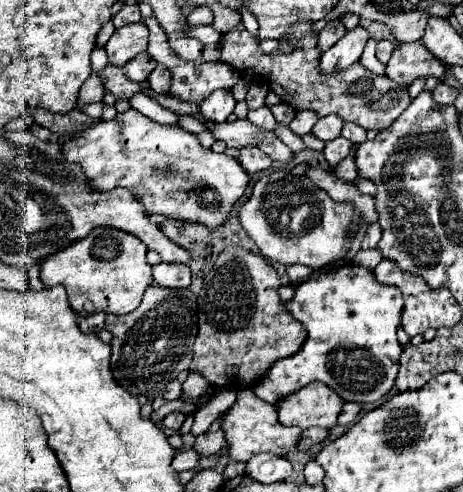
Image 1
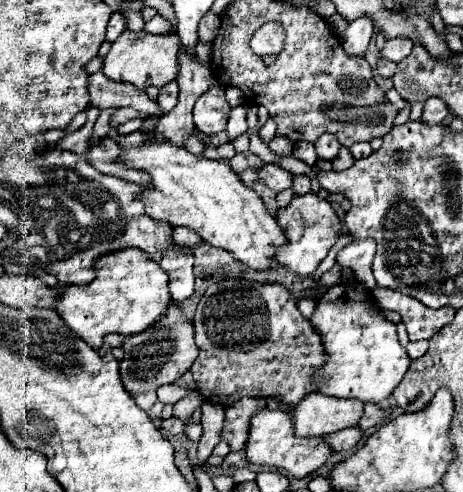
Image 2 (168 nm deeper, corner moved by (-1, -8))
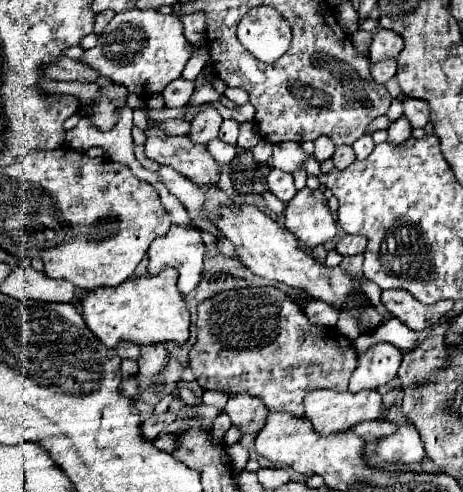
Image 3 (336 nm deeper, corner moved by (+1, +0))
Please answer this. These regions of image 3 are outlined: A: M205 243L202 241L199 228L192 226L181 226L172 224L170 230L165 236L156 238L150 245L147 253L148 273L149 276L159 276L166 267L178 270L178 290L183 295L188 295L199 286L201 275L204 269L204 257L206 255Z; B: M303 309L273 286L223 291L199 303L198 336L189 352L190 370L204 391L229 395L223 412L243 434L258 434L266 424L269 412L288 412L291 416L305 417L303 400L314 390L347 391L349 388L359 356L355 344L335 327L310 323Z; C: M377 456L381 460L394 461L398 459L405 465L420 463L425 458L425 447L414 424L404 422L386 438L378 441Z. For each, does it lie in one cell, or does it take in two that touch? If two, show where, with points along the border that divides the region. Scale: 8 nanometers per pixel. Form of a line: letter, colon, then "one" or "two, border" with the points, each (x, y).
A: one
B: two, border (229, 395), (240, 392), (257, 396), (269, 411)
C: one

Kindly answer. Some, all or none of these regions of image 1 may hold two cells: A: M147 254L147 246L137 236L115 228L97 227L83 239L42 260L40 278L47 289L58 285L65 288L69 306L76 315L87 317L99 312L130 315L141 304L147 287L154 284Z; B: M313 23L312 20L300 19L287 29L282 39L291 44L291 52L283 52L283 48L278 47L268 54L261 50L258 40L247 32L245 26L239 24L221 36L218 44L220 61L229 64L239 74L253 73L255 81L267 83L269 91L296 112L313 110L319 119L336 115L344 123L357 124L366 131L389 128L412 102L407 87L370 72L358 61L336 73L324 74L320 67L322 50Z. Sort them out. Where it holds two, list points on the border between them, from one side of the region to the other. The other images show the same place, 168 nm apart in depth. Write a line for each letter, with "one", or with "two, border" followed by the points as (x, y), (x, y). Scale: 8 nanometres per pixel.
A: one
B: one

